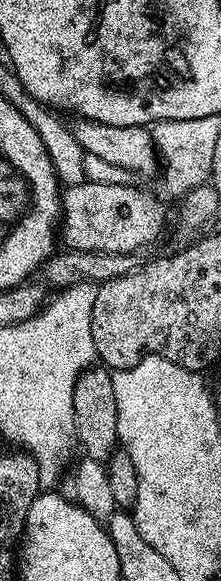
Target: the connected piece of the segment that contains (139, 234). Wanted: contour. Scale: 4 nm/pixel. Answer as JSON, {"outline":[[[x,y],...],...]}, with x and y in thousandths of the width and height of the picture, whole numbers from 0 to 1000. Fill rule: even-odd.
{"outline":[[[389,310],[376,317],[321,317],[281,330],[281,370],[271,373],[271,413],[321,434],[466,434],[493,441],[570,444],[584,434],[624,434],[715,413],[715,404],[760,392],[760,358],[679,330],[602,324],[588,313],[452,313]]]}

